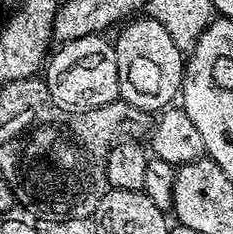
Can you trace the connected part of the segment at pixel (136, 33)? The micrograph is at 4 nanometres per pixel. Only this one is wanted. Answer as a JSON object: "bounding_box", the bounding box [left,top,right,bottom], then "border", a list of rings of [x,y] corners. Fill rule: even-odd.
{"bounding_box":[113,18,184,114],"border":[[[138,18],[123,23],[117,29],[118,40],[113,41],[118,71],[118,95],[140,110],[157,114],[162,109],[171,107],[179,95],[184,52],[163,24],[149,18],[136,19]]]}

